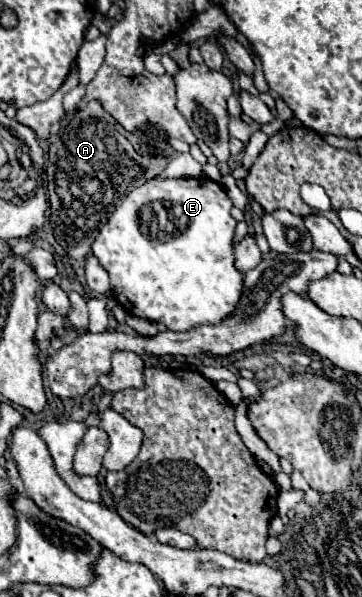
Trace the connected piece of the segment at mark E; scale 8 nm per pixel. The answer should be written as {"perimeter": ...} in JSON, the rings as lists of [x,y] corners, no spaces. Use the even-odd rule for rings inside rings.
{"perimeter":[[[206,178],[148,180],[144,186],[134,188],[100,228],[92,244],[92,254],[110,274],[110,288],[120,306],[132,316],[162,322],[176,332],[202,324],[218,324],[232,314],[242,294],[244,274],[234,268],[232,238],[236,220],[230,216],[230,208],[232,202],[224,188]]]}

